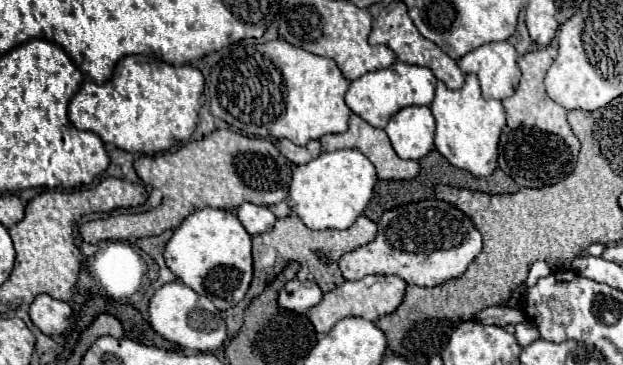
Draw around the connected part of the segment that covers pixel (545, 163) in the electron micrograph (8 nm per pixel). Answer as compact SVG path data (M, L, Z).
M552 46L524 54L518 62L522 70L520 86L510 98L502 100L506 108L506 126L500 136L498 164L500 170L524 188L544 188L562 182L568 174L572 174L580 152L580 142L566 120L566 110L544 90L544 76L552 66L554 56L556 50Z

